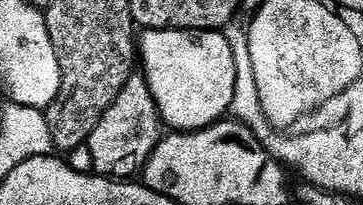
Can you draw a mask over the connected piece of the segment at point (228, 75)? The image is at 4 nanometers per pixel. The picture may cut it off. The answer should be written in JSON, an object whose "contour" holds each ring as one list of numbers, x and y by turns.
{"contour":[[149,28,139,37,138,40,138,60,142,65,142,75,148,79,150,94,154,94,154,102,160,111,160,119,165,125,169,124,169,129,177,132,198,132,202,128,209,128,219,120,225,119,230,113,231,102,234,101,235,90,235,62,234,53,230,48,230,42,224,37,220,30,189,30,187,28]]}

